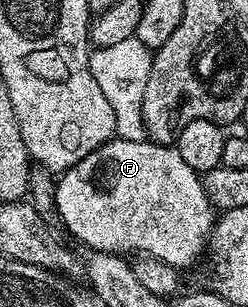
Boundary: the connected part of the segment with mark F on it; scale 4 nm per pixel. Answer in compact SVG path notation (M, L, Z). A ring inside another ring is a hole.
M116 137L110 139L99 149L87 153L87 157L83 157L83 161L79 161L71 169L60 172L59 178L55 183L55 215L61 218L62 225L79 242L86 243L86 248L89 251L107 251L110 255L120 255L122 257L150 255L178 269L186 269L185 267L191 266L204 251L206 254L207 237L212 235L215 222L215 208L209 202L202 176L193 171L191 165L187 165L187 161L183 161L183 157L179 157L176 146L152 141L140 143L139 141L127 141Z

